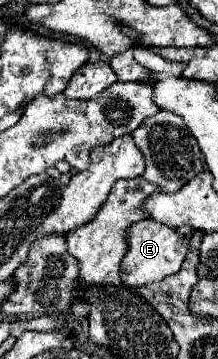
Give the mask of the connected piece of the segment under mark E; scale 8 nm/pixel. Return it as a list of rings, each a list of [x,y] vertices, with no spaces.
[[[142,219],[134,225],[130,225],[126,229],[126,243],[128,243],[128,251],[124,255],[124,259],[120,261],[120,281],[124,287],[138,287],[138,285],[146,285],[146,283],[154,283],[160,281],[176,271],[180,271],[184,257],[188,253],[190,247],[190,239],[192,239],[192,229],[190,227],[164,227],[162,223],[150,221],[150,219]]]

